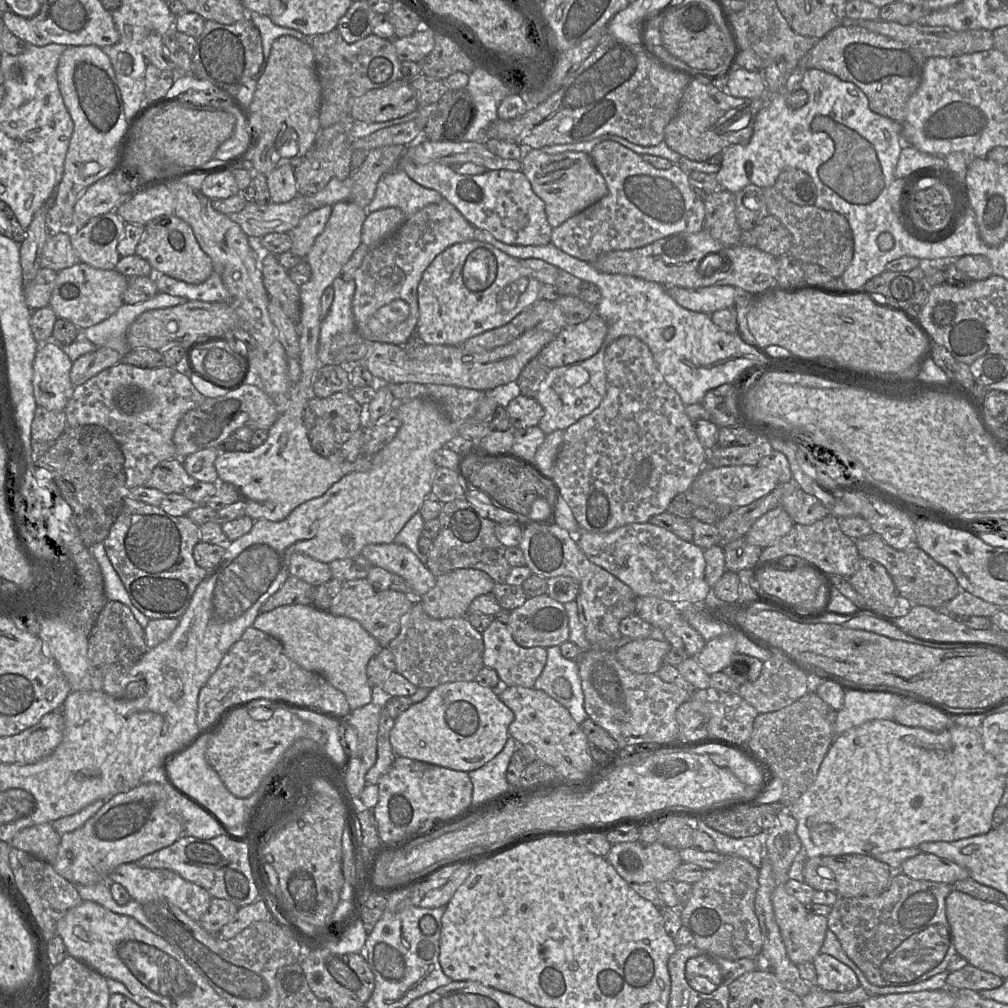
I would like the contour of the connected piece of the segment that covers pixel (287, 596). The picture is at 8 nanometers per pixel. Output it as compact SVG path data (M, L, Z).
M289 575L279 590L261 606L260 613L274 610L284 605L313 605L316 587Z

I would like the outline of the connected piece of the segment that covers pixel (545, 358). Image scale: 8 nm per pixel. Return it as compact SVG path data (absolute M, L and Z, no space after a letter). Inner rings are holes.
M594 313L586 320L568 325L557 332L556 336L540 350L536 359L549 369L588 359L600 349L607 331L607 323Z

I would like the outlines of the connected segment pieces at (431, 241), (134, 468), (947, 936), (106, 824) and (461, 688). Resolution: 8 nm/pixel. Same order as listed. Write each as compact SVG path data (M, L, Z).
M446 199L425 206L386 238L380 245L369 249L360 267L354 274L356 285L352 311L356 329L365 324L378 309L393 300L401 299L410 307L408 318L379 335L379 341L397 346L410 345L416 338L419 319L418 285L426 268L434 258L448 247L474 240L474 227Z
M120 362L75 387L64 412L68 426L99 425L110 432L124 454L126 486L131 490L144 486L159 463L176 458L176 448L173 443L175 429L188 411L198 407L205 400L206 398L196 390L189 377L179 373L174 367L141 368Z
M895 871L887 889L878 895L839 897L826 916L827 929L836 935L846 955L871 984L879 987L917 984L945 971L958 954L946 916L946 897L952 889L946 883L916 880Z
M162 780L163 783L149 783L149 782L143 782L137 787L133 788L132 790L125 792L125 793L119 793L115 796L113 796L111 799L109 799L104 806L91 818L89 818L83 826L80 828L64 833L61 835L60 838L60 844L58 848L58 853L53 861L51 863L54 870L63 878L68 880L69 882L73 883L74 885L91 885L96 884L100 882L107 882L107 879L110 875L110 873L119 865L125 864L125 863L131 863L131 862L137 862L142 857L151 854L155 851L158 851L162 848L168 847L172 845L177 839L179 839L182 835L184 835L184 827L182 822L176 817L172 816L168 811L166 810L166 791L164 789L164 782L168 784L165 780Z
M475 680L473 681L456 681L448 682L430 690L428 696L418 702L411 704L411 706L401 713L394 721L392 730L390 731L390 744L394 753L397 756L403 756L413 760L419 760L422 762L427 762L433 765L449 768L455 771L471 772L482 766L487 762L492 760L497 754L501 752L504 745L509 737L508 727L514 720L513 712L499 699L498 690L491 689L489 687L484 687L478 684Z

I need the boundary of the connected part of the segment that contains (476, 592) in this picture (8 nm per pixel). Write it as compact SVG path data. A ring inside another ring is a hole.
M473 568L455 569L436 578L435 586L415 601L419 601L433 619L463 617L474 598L492 591L495 582L484 571Z

